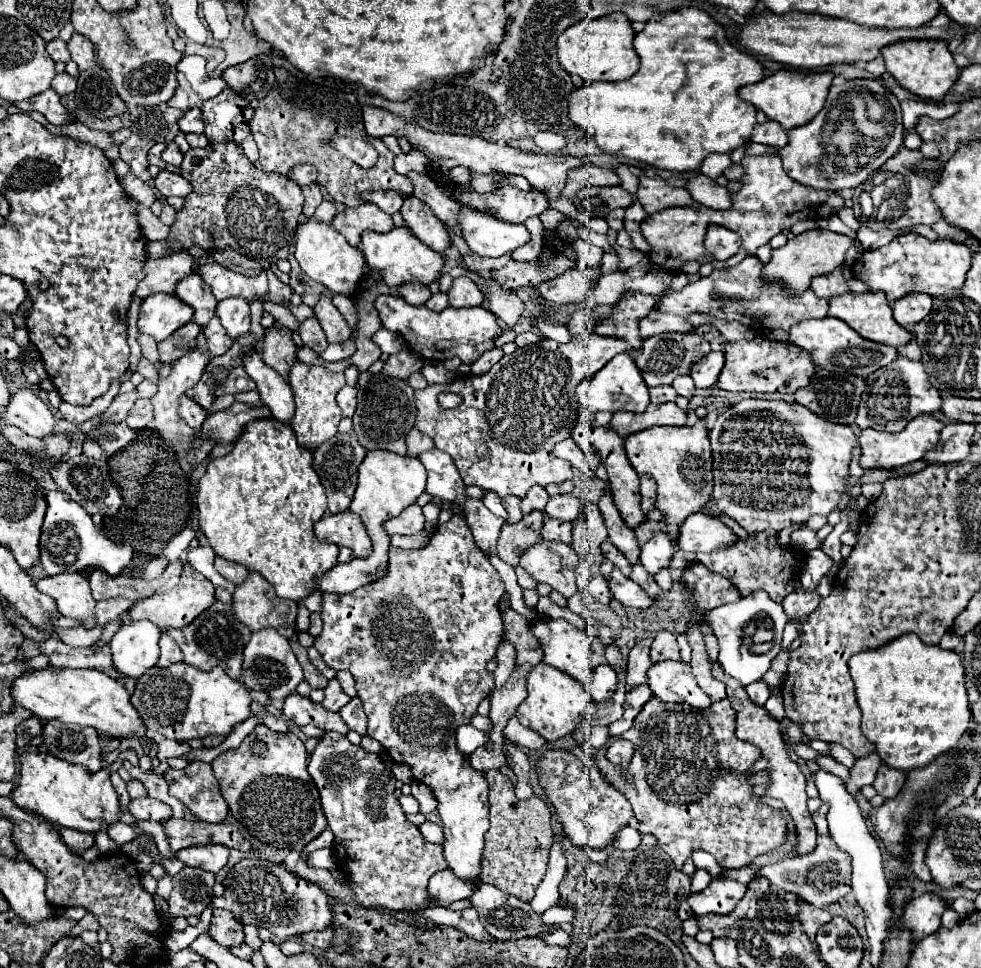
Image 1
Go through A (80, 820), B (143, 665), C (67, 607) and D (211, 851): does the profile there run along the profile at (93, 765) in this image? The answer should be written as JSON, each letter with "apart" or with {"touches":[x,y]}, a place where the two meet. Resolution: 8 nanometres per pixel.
{"A":{"touches":[74,762]},"B":"apart","C":"apart","D":"apart"}

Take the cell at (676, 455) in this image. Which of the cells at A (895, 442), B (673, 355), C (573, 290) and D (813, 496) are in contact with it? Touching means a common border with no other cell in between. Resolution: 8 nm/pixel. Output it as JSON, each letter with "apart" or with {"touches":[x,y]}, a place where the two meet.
{"A":"apart","B":"apart","C":"apart","D":{"touches":[711,463]}}

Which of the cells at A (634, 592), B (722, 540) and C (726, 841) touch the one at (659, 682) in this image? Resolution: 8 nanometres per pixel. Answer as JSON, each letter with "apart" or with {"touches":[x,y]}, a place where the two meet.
{"A":"apart","B":"apart","C":{"touches":[682,703]}}

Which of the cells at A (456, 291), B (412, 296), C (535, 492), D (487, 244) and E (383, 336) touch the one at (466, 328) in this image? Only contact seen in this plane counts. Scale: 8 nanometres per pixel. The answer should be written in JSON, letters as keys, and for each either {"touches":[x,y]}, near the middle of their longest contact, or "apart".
{"A":{"touches":[466,307]},"B":{"touches":[408,302]},"C":"apart","D":"apart","E":{"touches":[395,332]}}

